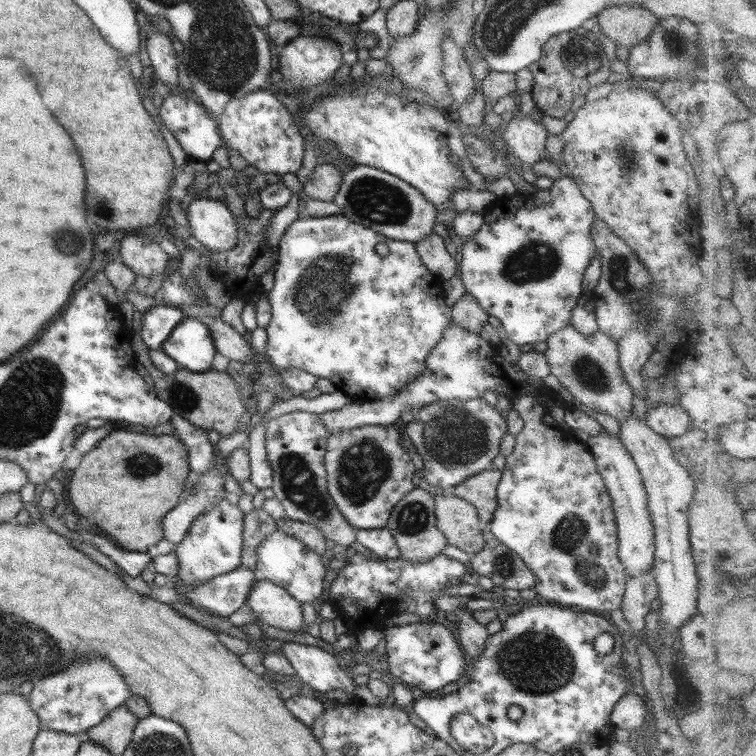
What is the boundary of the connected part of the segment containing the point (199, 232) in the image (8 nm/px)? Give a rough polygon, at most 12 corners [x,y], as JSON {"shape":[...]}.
{"shape":[[198,195],[189,205],[191,236],[209,251],[238,243],[226,203]]}

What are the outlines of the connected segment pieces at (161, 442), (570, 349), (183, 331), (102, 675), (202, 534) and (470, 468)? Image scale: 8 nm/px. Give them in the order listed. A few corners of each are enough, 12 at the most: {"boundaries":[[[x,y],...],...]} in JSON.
{"boundaries":[[[118,427],[73,471],[74,508],[153,551],[191,477],[178,438]],[[572,325],[546,339],[551,373],[620,422],[635,396],[617,342]],[[195,311],[161,350],[192,372],[212,370],[217,351]],[[99,654],[33,682],[41,730],[81,735],[132,695]],[[226,498],[198,515],[175,546],[196,587],[241,565],[244,516]],[[481,397],[438,400],[407,432],[422,479],[448,489],[492,468],[507,433]]]}

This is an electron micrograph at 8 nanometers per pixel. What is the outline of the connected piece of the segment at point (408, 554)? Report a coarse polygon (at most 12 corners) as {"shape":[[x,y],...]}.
{"shape":[[418,487],[396,504],[386,528],[400,557],[429,561],[447,546],[434,495]]}

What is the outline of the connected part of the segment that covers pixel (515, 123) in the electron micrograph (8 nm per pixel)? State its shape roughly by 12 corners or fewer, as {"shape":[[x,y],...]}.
{"shape":[[530,107],[504,125],[503,139],[528,170],[546,158],[549,132]]}

